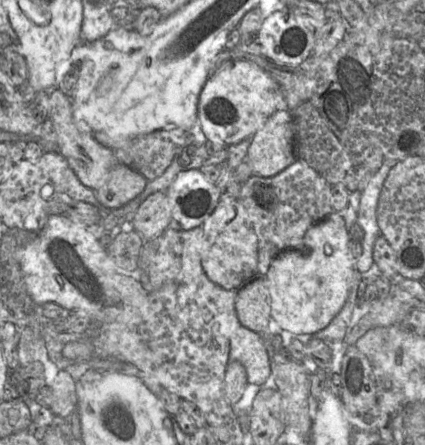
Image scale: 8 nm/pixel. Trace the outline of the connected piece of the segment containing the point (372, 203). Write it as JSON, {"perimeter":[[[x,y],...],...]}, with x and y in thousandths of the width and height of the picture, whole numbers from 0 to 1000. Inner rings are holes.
{"perimeter":[[[906,357],[896,375],[878,389],[878,396],[849,431],[840,501],[854,517],[849,537],[852,571],[835,591],[835,604],[845,613],[859,613],[878,591],[878,555],[894,524],[887,501],[887,467],[892,440],[920,378],[932,360]]]}

